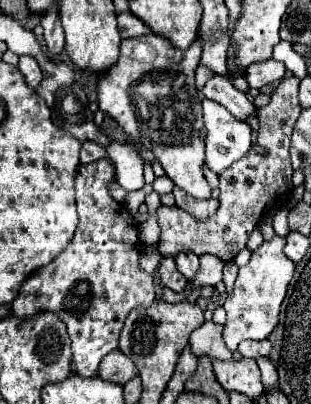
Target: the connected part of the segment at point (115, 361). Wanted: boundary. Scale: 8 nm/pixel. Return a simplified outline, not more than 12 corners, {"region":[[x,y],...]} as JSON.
{"region":[[120,350],[102,358],[98,376],[126,384],[138,374]]}

